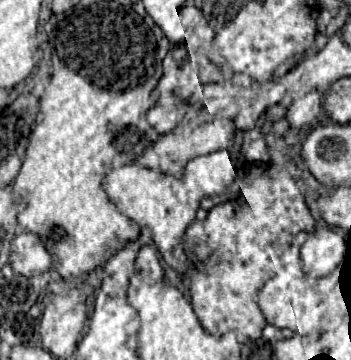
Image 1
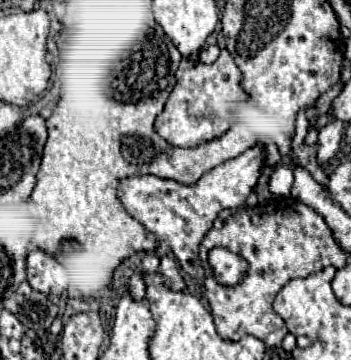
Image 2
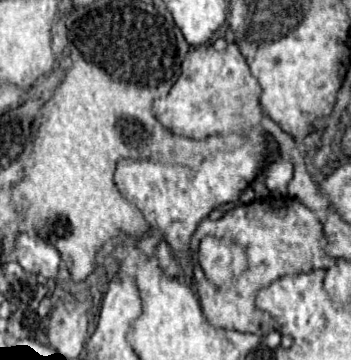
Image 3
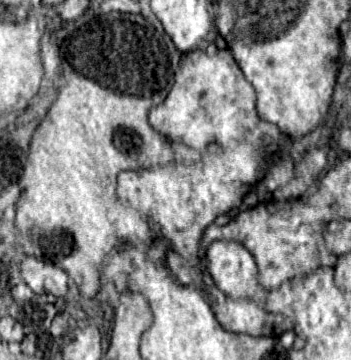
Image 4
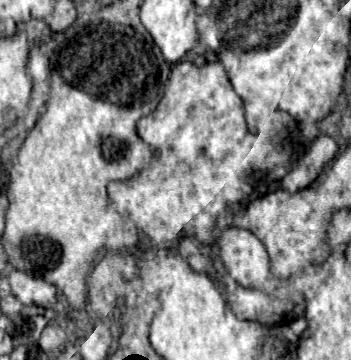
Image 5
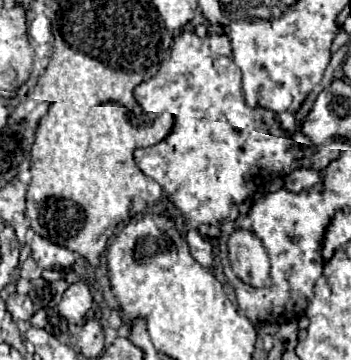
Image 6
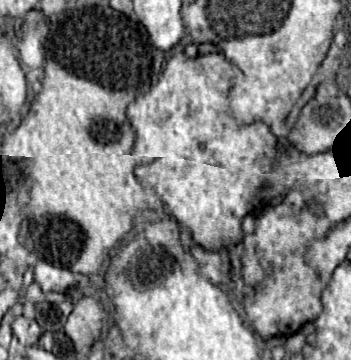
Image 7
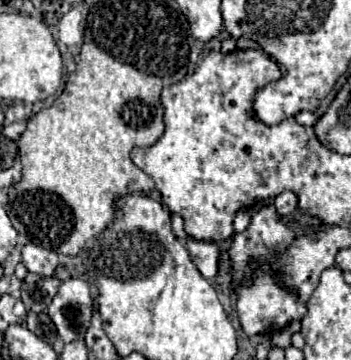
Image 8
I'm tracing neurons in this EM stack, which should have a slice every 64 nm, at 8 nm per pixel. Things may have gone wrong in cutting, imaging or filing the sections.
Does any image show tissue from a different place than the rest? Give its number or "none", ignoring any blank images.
none

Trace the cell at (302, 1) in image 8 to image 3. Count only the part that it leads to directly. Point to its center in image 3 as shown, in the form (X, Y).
(294, 30)

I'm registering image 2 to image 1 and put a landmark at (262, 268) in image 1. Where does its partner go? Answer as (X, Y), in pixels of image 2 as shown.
(281, 277)

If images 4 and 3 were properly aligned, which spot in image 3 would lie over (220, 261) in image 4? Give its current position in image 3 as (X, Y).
(212, 255)

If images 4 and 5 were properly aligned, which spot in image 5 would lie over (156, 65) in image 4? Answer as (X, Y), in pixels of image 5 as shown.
(146, 77)

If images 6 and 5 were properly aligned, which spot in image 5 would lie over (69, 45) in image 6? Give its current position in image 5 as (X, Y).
(68, 80)

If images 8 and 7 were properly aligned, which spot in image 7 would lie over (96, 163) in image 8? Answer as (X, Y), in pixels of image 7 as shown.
(100, 178)

